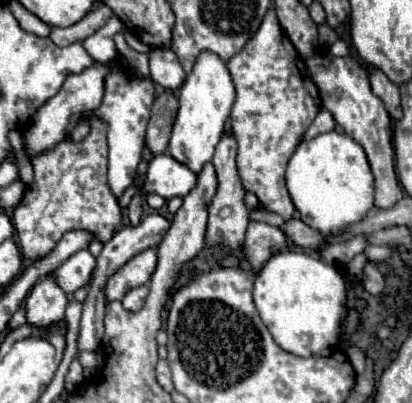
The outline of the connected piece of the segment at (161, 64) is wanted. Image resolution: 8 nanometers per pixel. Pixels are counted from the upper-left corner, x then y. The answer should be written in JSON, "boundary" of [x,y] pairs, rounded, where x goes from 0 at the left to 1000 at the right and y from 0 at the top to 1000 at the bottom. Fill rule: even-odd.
{"boundary":[[[371,122],[362,132],[367,196],[400,221],[434,221],[449,201],[449,176],[415,122]]]}

